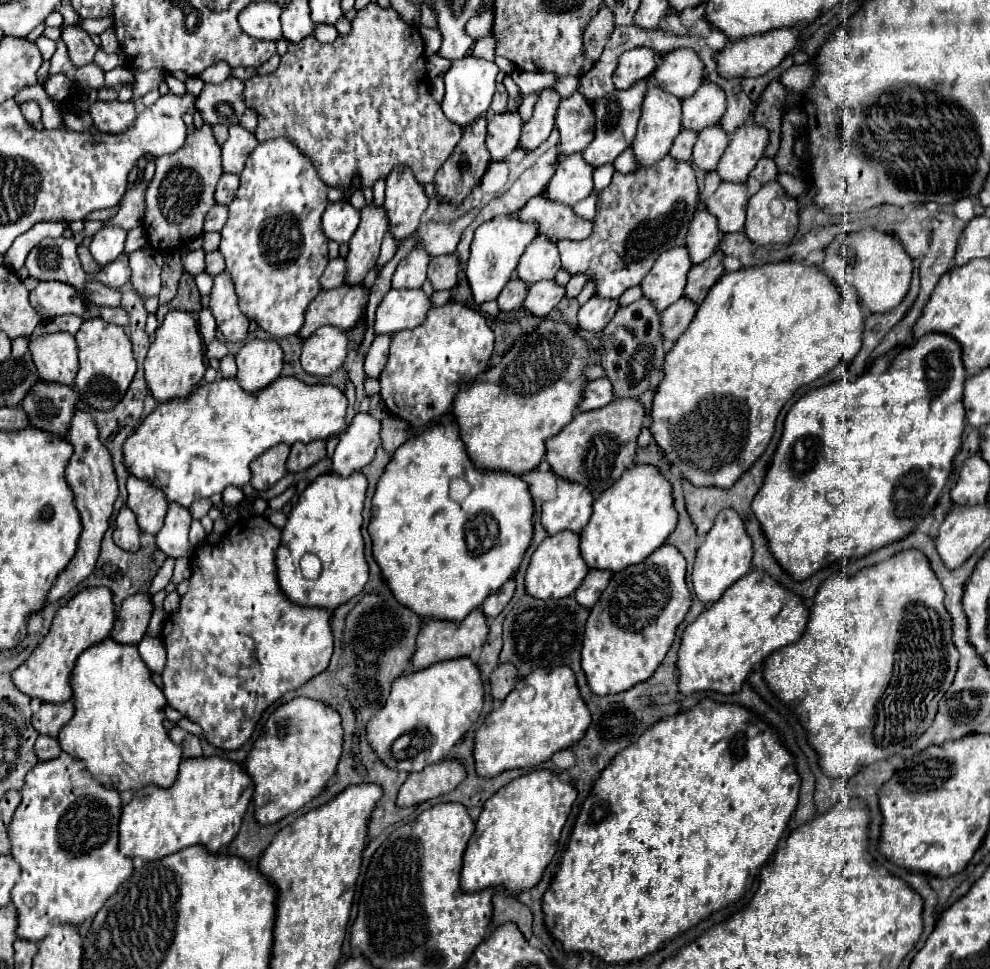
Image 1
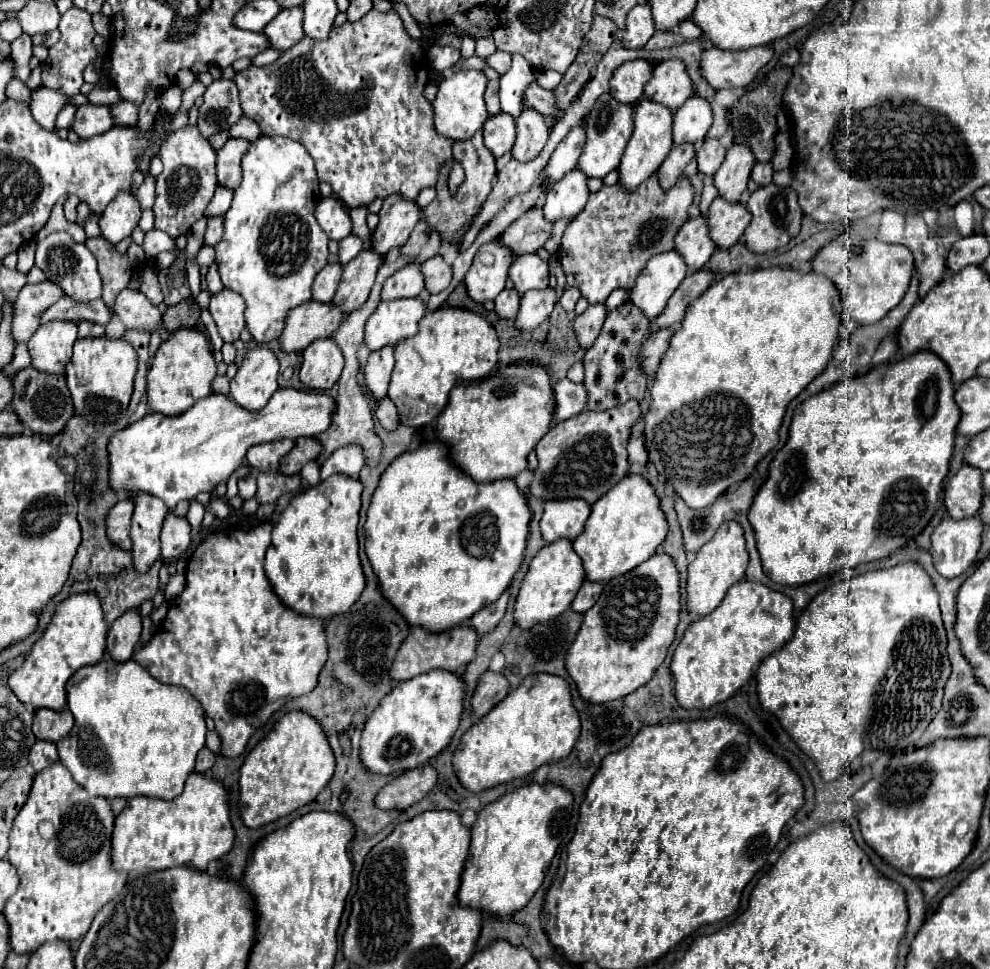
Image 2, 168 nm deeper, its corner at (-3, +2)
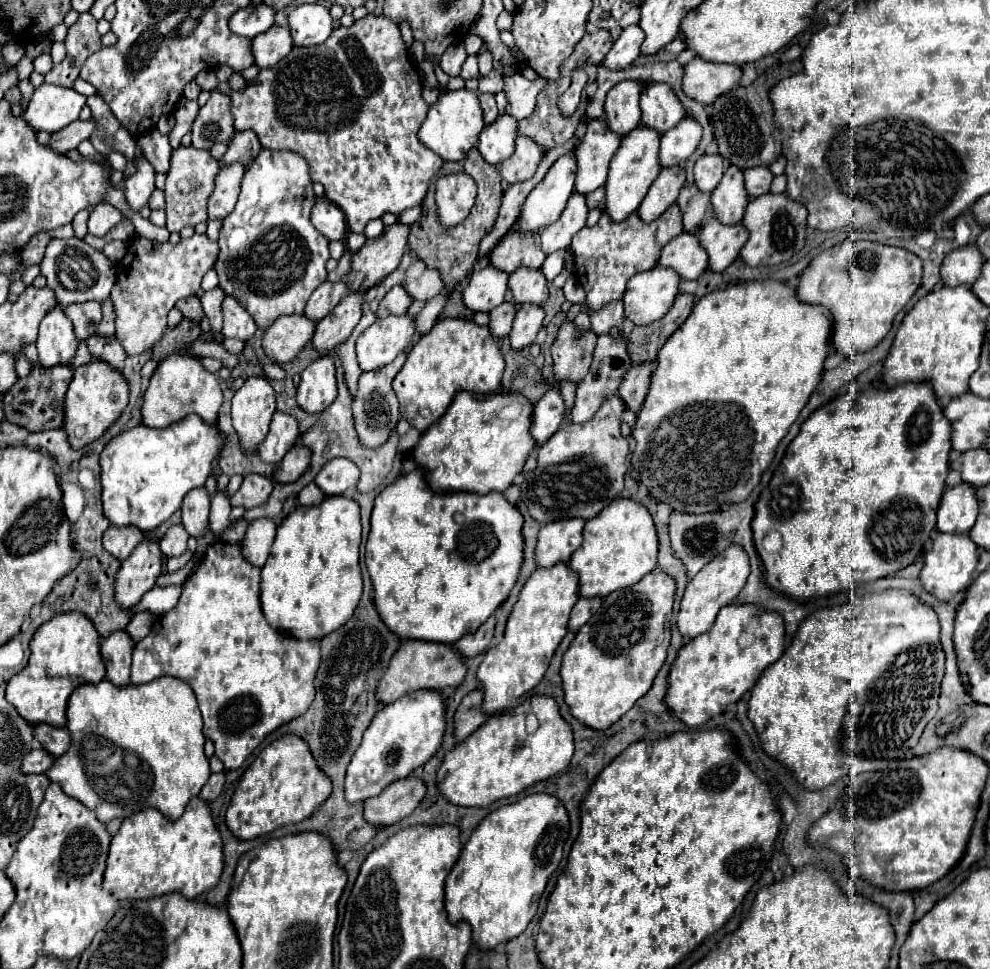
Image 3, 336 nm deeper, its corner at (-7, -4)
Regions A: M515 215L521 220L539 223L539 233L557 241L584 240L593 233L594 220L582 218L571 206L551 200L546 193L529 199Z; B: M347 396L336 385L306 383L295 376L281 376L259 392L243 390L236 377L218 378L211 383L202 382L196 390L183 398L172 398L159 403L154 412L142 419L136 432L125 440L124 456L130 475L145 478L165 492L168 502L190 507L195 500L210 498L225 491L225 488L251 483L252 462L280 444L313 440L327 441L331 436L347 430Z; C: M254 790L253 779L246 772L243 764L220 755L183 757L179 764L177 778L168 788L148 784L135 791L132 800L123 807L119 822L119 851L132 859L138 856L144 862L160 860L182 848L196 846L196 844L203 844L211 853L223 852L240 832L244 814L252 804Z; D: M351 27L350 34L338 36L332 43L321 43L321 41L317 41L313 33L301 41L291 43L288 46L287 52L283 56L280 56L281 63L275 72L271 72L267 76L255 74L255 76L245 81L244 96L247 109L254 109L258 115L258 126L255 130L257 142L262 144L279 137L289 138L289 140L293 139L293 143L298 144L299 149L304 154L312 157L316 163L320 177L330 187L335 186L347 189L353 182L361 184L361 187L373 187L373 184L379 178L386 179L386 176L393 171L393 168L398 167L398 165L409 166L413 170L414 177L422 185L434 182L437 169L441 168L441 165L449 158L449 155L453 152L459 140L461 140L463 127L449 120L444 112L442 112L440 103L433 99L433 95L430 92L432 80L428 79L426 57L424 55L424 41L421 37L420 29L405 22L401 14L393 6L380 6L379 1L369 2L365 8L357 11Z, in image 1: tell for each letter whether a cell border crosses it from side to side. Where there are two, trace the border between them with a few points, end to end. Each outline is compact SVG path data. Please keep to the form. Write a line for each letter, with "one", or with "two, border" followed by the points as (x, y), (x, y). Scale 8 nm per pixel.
A: one
B: one
C: one
D: one

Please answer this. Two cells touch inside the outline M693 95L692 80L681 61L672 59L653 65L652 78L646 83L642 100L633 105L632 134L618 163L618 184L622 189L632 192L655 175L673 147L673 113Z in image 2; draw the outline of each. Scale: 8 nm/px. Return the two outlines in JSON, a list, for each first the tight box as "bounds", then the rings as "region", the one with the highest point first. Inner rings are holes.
[{"bounds":[643,59,693,113],"region":[[[672,59],[653,65],[652,78],[646,83],[643,97],[676,113],[693,95],[692,80],[685,73],[685,66]]]},{"bounds":[618,97,673,192],"region":[[[642,97],[638,104],[633,105],[633,130],[624,153],[618,163],[618,184],[622,189],[632,192],[641,186],[648,178],[655,175],[658,168],[673,147],[671,135],[673,124],[673,112],[665,106],[657,105],[657,102]]]}]

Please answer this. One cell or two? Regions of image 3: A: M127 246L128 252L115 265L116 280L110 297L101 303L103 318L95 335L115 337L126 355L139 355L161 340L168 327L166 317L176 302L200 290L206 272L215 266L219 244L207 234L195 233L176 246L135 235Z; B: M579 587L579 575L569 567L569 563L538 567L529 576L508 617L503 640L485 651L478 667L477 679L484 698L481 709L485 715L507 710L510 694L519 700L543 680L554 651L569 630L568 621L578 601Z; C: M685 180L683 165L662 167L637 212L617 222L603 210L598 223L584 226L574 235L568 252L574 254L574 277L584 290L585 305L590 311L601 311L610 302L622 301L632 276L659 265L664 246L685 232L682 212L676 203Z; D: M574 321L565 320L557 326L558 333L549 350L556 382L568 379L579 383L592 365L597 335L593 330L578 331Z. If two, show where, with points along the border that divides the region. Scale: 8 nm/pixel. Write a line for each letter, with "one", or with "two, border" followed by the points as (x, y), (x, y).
A: two, border (109, 299), (112, 301), (113, 314), (115, 316), (115, 336)
B: one
C: two, border (675, 203), (672, 203), (654, 220), (648, 222), (637, 212)
D: one

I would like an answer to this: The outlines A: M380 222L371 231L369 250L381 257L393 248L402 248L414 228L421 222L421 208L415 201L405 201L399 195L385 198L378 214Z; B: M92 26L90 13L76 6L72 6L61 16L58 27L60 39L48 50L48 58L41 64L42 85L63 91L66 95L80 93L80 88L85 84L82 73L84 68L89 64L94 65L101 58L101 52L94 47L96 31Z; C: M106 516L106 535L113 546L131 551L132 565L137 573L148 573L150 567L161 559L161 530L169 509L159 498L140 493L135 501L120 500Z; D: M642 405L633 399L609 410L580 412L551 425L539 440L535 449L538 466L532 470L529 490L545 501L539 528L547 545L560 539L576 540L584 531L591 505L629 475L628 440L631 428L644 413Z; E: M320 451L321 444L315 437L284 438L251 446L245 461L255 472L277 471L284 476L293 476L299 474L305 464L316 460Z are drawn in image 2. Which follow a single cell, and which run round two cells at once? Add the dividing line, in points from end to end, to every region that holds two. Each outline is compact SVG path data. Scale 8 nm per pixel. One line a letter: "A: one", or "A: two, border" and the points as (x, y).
A: one
B: one
C: two, border (134, 502), (129, 531), (131, 550)
D: two, border (545, 501), (580, 499), (590, 505)
E: two, border (295, 440), (294, 445), (279, 460), (277, 470)

